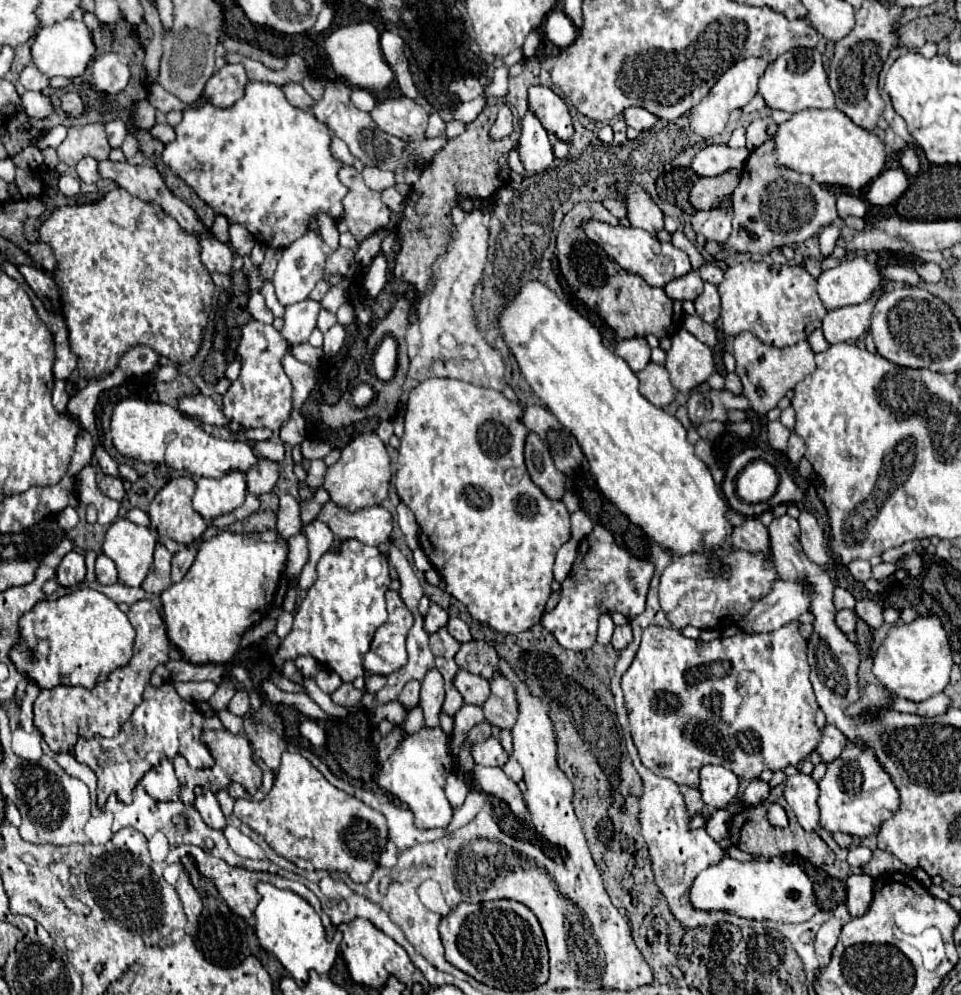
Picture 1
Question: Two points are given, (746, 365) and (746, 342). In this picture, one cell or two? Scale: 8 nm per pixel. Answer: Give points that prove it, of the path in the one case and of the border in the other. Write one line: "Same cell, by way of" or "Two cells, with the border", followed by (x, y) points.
Same cell, by way of (742, 353)

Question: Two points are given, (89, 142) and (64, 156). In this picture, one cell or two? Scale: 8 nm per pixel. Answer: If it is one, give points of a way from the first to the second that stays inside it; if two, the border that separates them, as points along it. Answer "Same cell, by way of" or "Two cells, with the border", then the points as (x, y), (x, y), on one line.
Same cell, by way of (76, 147)

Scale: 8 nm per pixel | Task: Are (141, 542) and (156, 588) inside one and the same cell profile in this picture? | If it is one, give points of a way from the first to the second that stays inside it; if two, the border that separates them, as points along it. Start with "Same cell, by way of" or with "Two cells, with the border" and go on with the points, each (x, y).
Two cells, with the border (141, 587), (143, 580), (145, 580), (146, 575), (149, 573), (150, 567), (152, 567), (153, 565), (154, 549), (156, 548), (157, 542)

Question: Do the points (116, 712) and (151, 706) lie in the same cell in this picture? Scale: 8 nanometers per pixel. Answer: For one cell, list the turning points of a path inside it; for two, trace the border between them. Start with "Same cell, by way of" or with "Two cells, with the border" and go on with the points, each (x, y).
Two cells, with the border (102, 736), (114, 738), (119, 734), (121, 726), (131, 718), (135, 708), (141, 704), (143, 692), (148, 685)

